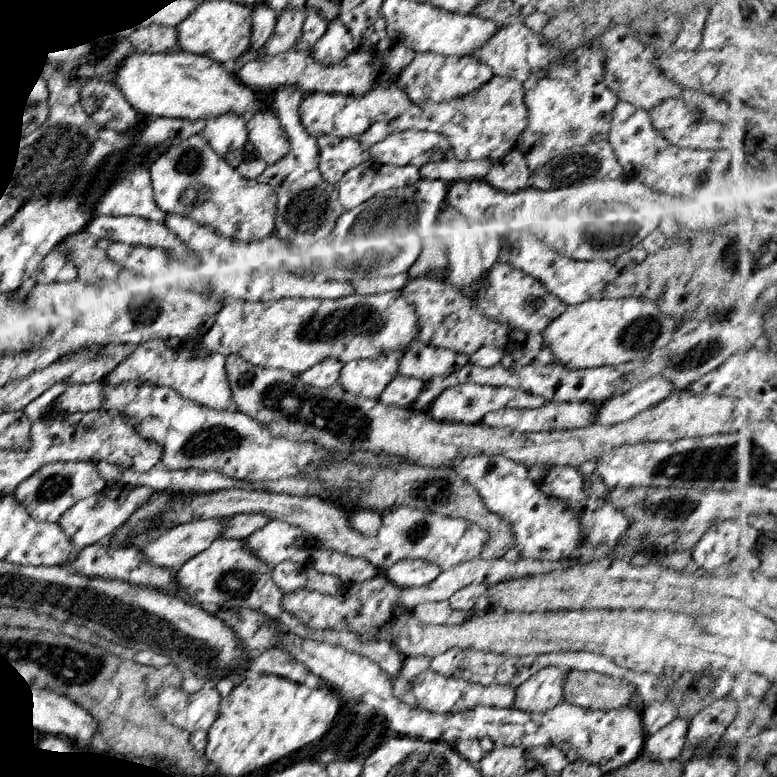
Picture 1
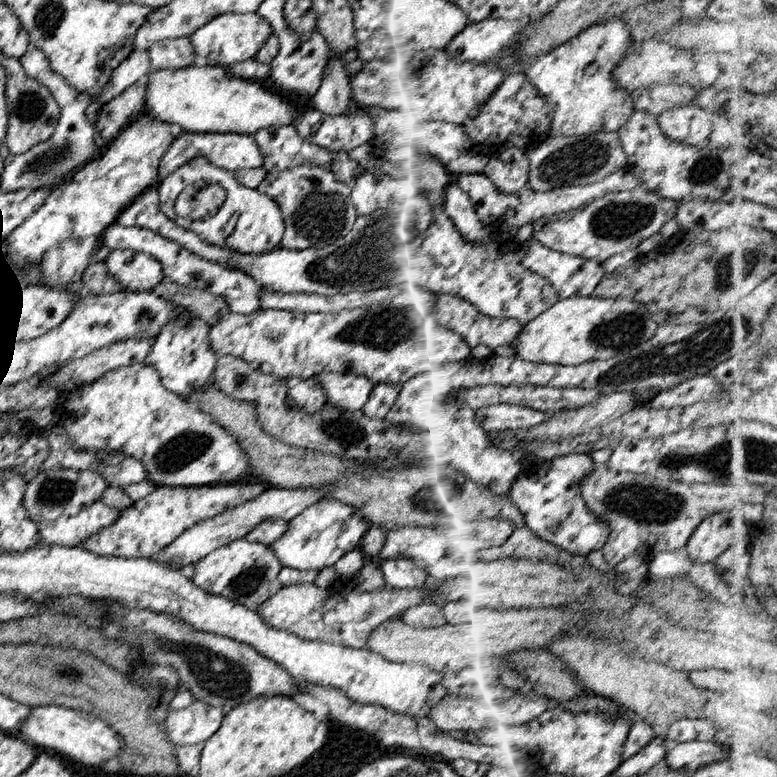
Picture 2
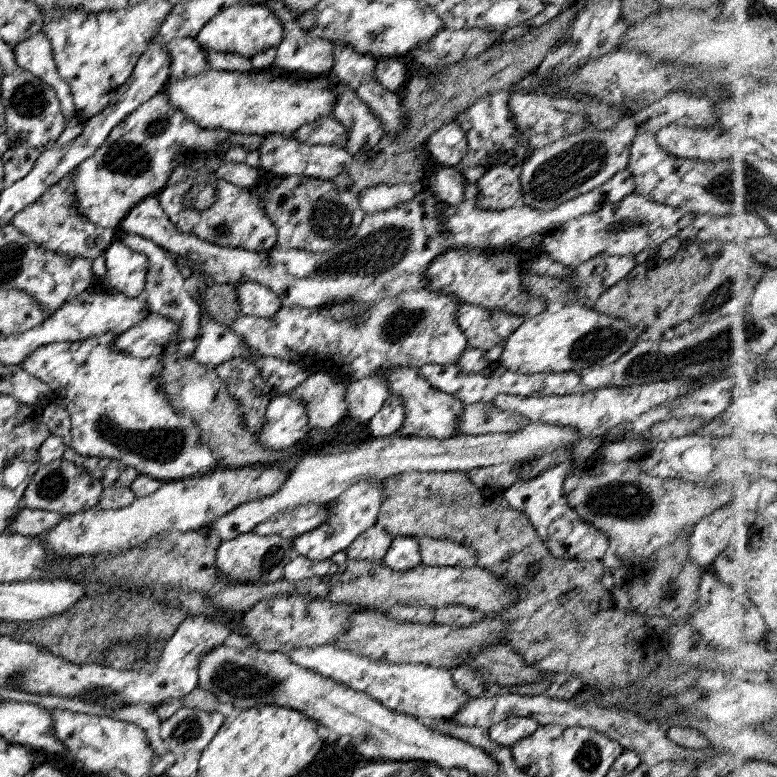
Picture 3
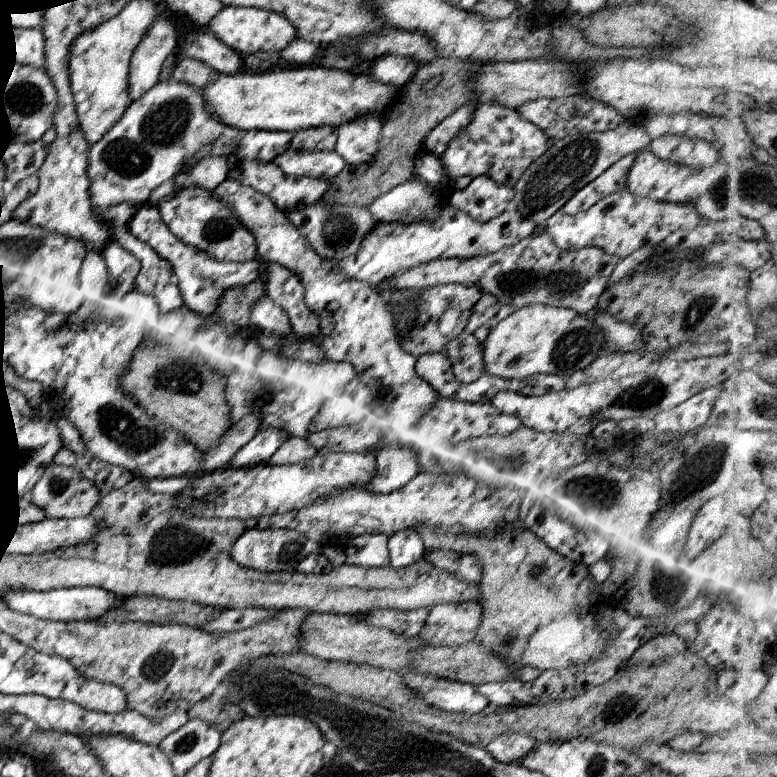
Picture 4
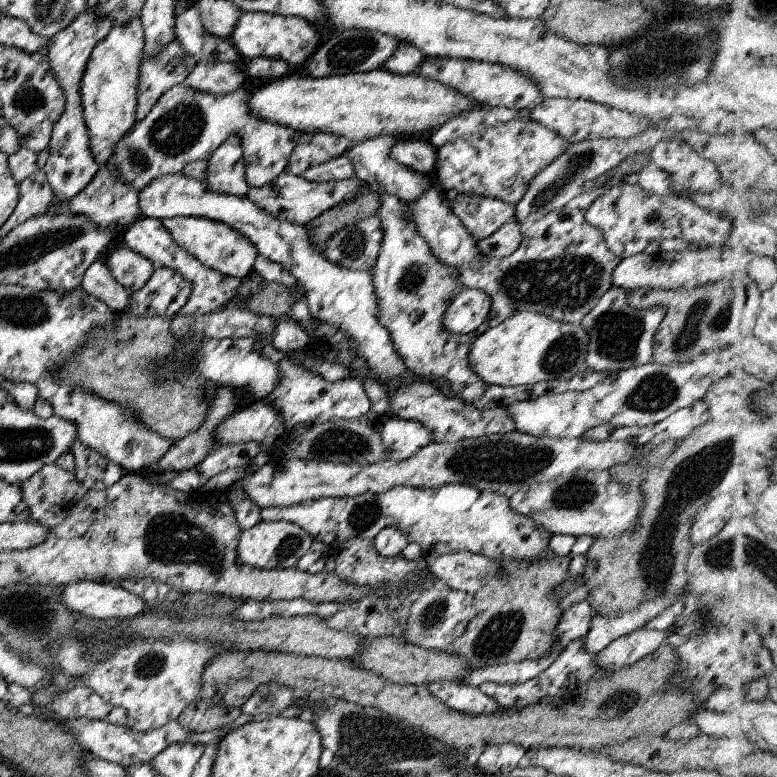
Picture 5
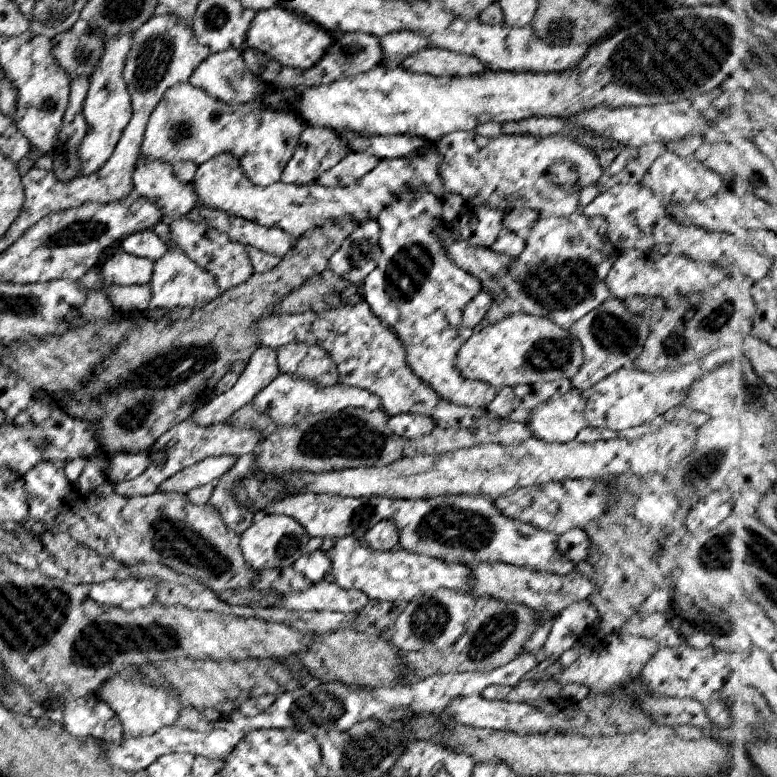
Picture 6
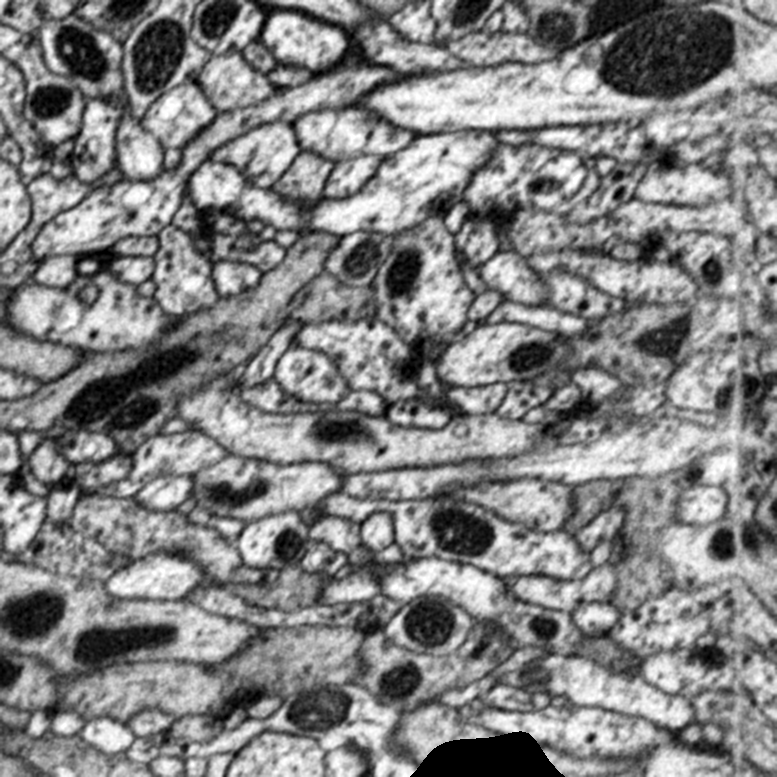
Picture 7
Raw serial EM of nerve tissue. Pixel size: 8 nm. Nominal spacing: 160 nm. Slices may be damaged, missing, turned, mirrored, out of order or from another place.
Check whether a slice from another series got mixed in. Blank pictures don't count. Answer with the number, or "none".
none

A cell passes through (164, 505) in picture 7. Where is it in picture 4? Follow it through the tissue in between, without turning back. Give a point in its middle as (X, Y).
(264, 443)

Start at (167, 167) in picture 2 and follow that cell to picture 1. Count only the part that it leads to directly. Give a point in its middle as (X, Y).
(68, 156)

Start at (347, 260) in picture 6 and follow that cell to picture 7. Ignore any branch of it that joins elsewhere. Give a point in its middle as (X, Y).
(354, 262)

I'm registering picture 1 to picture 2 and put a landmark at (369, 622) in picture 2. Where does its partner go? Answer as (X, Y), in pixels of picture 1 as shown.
(372, 616)

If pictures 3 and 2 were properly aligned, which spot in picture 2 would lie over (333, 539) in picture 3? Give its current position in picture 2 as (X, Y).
(334, 544)

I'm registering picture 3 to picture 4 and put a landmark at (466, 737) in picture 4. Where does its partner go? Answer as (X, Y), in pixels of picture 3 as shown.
(461, 735)

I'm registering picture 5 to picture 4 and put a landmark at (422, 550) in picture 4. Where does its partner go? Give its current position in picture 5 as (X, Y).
(417, 548)

